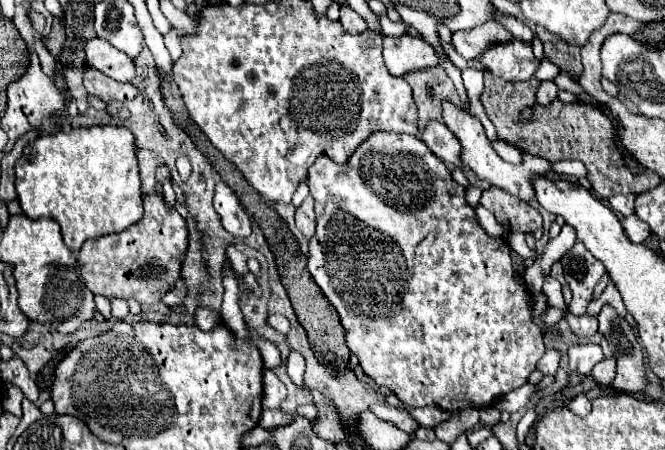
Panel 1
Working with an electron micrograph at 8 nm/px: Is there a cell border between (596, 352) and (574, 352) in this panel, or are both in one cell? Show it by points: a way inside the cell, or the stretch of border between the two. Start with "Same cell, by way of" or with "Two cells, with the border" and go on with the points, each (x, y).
Same cell, by way of (585, 353)

